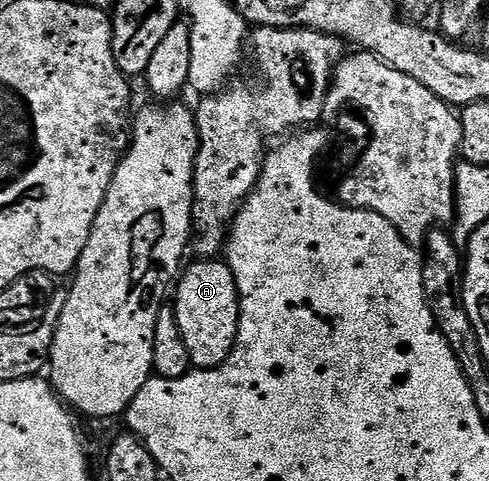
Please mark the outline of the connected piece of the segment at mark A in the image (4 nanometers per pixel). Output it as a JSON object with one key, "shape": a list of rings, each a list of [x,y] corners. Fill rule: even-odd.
{"shape":[[[198,258],[195,261],[190,269],[187,267],[181,273],[177,281],[178,297],[172,300],[172,307],[184,338],[184,346],[188,346],[191,365],[198,370],[219,368],[228,358],[238,333],[236,282],[230,265],[221,259]]]}

